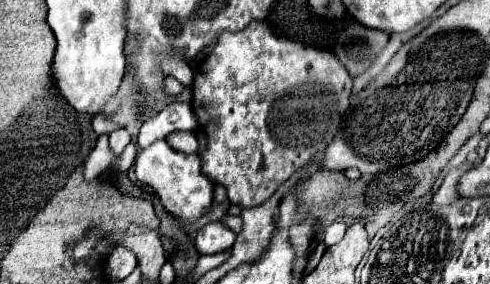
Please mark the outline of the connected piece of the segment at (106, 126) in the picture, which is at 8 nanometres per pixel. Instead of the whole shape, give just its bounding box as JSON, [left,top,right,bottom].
[91,115,117,135]

